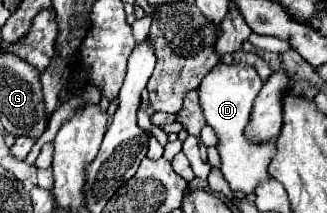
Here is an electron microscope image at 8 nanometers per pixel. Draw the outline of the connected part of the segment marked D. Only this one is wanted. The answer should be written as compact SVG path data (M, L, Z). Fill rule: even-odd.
M218 64L208 72L208 76L202 80L202 84L198 88L200 106L204 110L206 122L214 128L214 132L218 136L216 148L220 154L220 172L232 192L254 194L262 182L272 180L272 176L268 174L268 164L272 162L272 156L276 156L276 140L252 142L244 134L244 128L248 126L248 120L252 114L254 98L258 96L262 84L264 82L260 80L260 76L256 74L256 70L252 66Z

